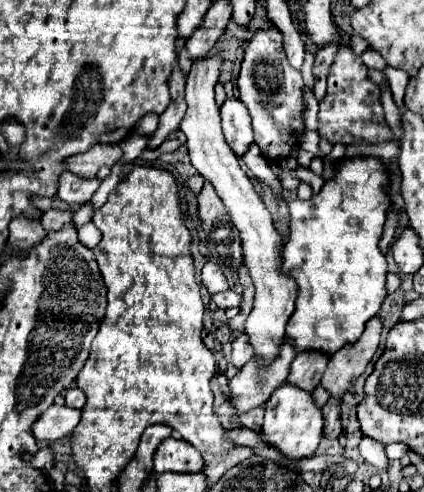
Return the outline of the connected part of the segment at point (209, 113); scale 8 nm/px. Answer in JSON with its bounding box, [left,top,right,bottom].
[180,50,297,362]

